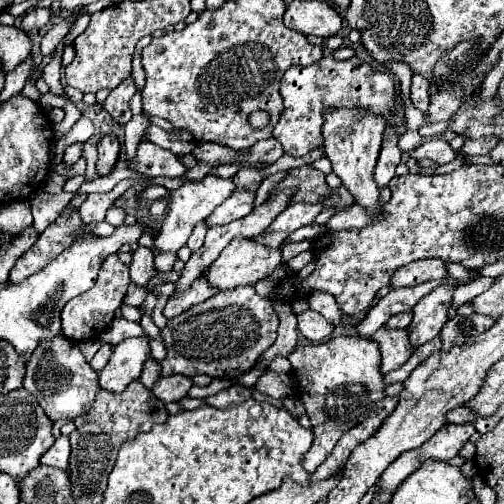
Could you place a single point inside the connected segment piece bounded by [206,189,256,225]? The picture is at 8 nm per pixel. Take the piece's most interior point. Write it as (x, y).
(239, 203)

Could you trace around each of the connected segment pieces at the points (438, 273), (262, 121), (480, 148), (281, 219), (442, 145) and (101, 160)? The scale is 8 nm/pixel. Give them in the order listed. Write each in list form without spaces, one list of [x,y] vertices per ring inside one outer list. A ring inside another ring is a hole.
[[[420,259],[410,265],[398,267],[390,279],[390,285],[392,287],[412,287],[412,285],[420,285],[422,281],[442,279],[444,275],[448,275],[444,261]]]
[[[254,111],[248,115],[248,123],[252,129],[264,129],[270,123],[270,115],[266,111]]]
[[[480,137],[480,139],[466,139],[462,151],[464,155],[488,155],[498,143],[498,137]]]
[[[302,201],[292,203],[270,223],[270,227],[264,233],[276,233],[276,231],[292,233],[308,223],[314,223],[314,219],[322,211],[322,207],[324,207],[322,201],[318,201],[318,203],[302,203]]]
[[[430,139],[430,141],[424,141],[420,143],[412,153],[410,157],[414,159],[432,159],[434,163],[438,165],[444,165],[444,163],[450,163],[452,159],[456,159],[456,151],[450,147],[448,141],[444,139]]]
[[[106,135],[98,143],[98,161],[96,161],[98,177],[106,177],[112,173],[116,161],[118,161],[118,153],[120,153],[120,143],[114,135]]]

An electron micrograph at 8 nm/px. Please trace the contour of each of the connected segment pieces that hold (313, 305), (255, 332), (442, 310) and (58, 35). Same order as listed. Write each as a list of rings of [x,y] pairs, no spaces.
[[[312,293],[308,297],[308,305],[312,311],[318,311],[322,317],[326,317],[326,321],[330,321],[332,325],[340,325],[342,311],[338,309],[334,297],[330,297],[328,293]]]
[[[250,285],[216,293],[182,315],[168,319],[160,331],[168,347],[164,361],[160,361],[160,377],[174,373],[194,377],[206,373],[214,379],[236,379],[252,369],[262,353],[276,341],[278,323],[272,301],[260,297]]]
[[[442,285],[442,289],[434,289],[434,293],[428,293],[426,297],[422,297],[422,301],[418,301],[418,305],[414,305],[412,313],[412,323],[408,325],[410,331],[410,345],[418,347],[424,345],[426,341],[434,339],[440,329],[446,323],[446,303],[452,299],[454,289],[450,289],[448,285]]]
[[[64,19],[62,23],[54,25],[54,27],[44,35],[44,39],[42,39],[42,43],[40,43],[42,57],[54,53],[54,49],[56,49],[56,47],[62,43],[62,39],[66,37],[66,33],[68,33],[68,29],[70,29],[70,23],[72,23],[70,19]]]

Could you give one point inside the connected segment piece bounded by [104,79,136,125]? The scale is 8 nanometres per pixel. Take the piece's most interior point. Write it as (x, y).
(117, 103)

